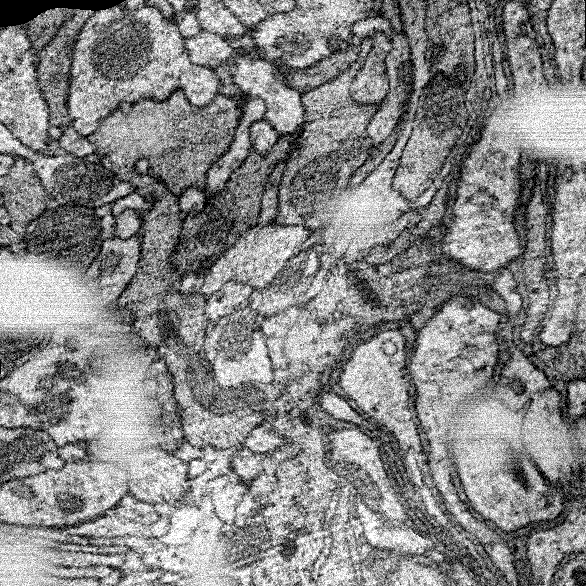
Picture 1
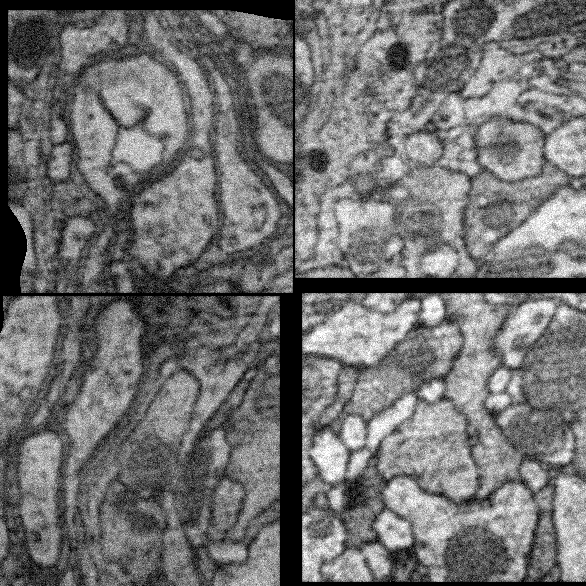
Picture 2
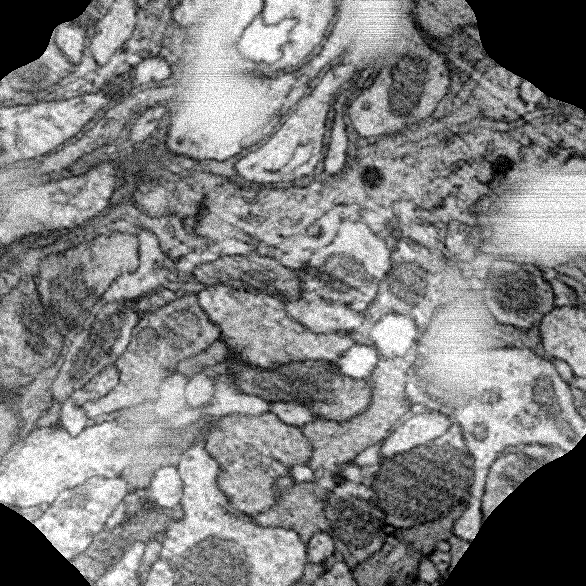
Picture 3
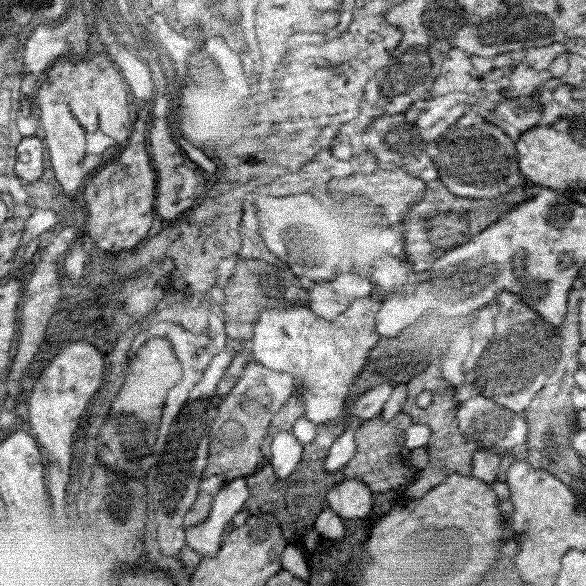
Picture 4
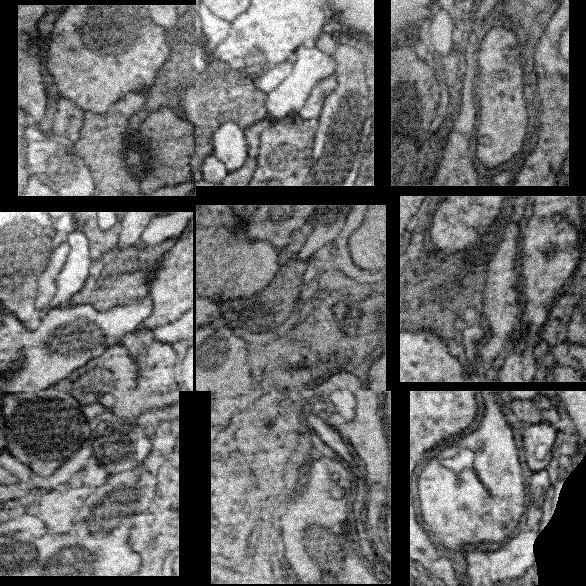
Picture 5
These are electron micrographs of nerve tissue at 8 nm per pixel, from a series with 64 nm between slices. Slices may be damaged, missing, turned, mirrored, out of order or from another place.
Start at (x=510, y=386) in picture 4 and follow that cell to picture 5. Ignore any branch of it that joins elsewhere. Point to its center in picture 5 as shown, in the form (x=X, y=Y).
(x=15, y=249)

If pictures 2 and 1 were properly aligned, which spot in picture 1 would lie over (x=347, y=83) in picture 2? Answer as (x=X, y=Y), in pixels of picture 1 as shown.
(x=327, y=513)

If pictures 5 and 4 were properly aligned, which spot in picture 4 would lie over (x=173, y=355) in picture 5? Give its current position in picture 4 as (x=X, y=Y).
(x=354, y=262)

